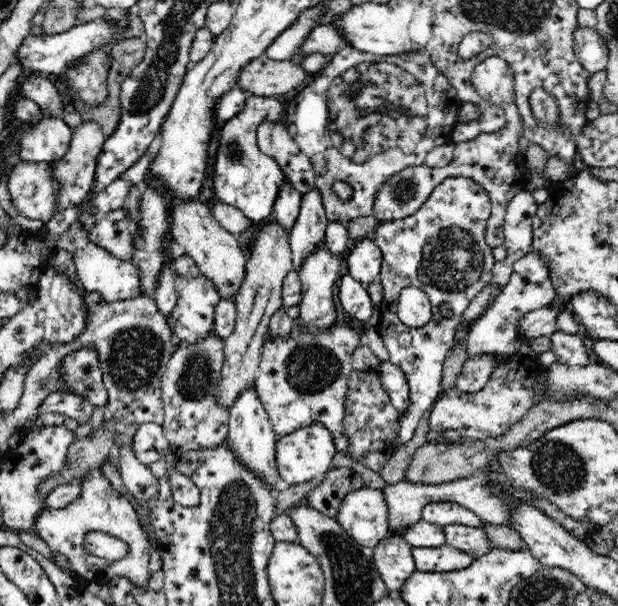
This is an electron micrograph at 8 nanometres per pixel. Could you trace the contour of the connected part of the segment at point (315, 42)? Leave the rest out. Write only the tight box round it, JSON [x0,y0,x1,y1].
[290,25,348,65]

